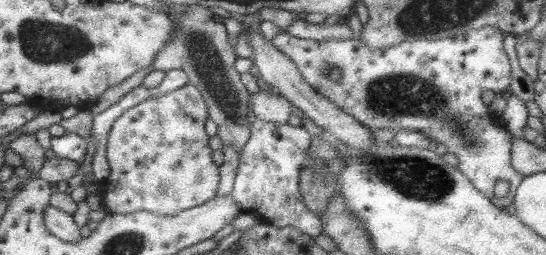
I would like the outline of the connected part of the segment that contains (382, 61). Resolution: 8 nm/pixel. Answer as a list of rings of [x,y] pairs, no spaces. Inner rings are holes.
[[[484,26],[451,38],[402,41],[399,45],[384,50],[372,50],[364,46],[358,38],[314,41],[298,39],[288,32],[279,32],[271,43],[296,64],[306,83],[366,127],[372,130],[388,128],[394,133],[402,128],[412,129],[420,131],[438,144],[444,144],[447,151],[454,153],[459,159],[457,167],[478,191],[489,197],[495,206],[504,209],[513,203],[524,175],[518,173],[511,164],[513,135],[504,126],[497,124],[496,115],[488,110],[489,105],[486,105],[482,98],[485,91],[501,93],[511,86],[512,68],[504,50],[505,37],[508,35],[495,26]],[[325,65],[335,65],[341,69],[341,78],[337,82],[323,72]],[[499,181],[510,182],[506,197],[498,197],[495,194],[495,185]]]

